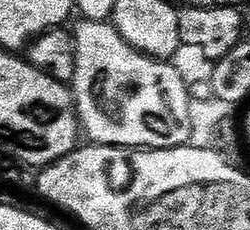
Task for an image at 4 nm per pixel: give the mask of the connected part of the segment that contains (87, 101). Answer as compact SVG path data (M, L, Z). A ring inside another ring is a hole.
M80 20L80 21L77 21L77 23L78 23L77 26L74 26L74 37L76 39L76 67L74 68L74 76L72 77L72 81L70 83L70 89L72 91L72 96L76 104L76 113L80 119L80 124L81 124L83 133L87 135L87 137L89 134L89 136L92 137L89 139L91 139L91 141L98 146L122 146L125 148L139 148L142 150L173 150L173 148L176 146L189 145L191 138L188 138L188 137L190 137L192 134L192 98L190 95L188 95L188 86L186 83L184 83L184 78L182 75L180 75L179 68L176 66L172 66L176 64L173 64L171 61L168 61L162 58L151 58L148 54L143 54L142 52L138 52L137 50L135 50L134 47L132 47L130 44L126 42L126 40L124 39L124 37L121 36L121 34L119 34L116 31L116 27L112 25L111 21L90 22L87 20Z

